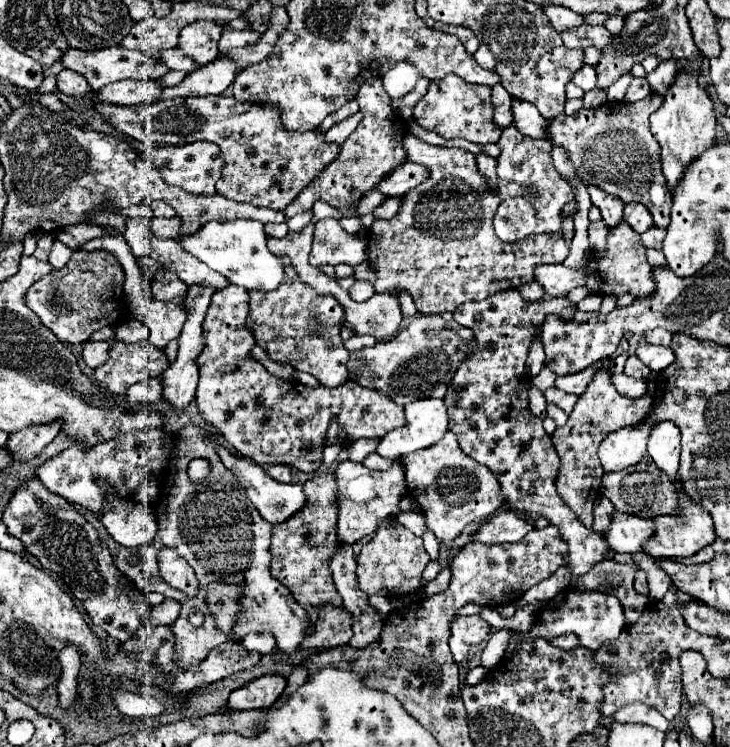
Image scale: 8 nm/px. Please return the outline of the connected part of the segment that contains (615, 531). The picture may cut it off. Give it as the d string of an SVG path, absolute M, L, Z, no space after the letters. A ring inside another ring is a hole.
M612 511L612 523L604 533L610 549L616 553L636 553L642 551L642 541L652 537L654 521L642 519L630 513Z

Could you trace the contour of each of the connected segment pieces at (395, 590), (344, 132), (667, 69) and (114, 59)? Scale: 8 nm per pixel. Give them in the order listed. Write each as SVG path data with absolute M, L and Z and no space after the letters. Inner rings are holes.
M388 517L378 525L374 537L362 547L362 553L357 558L356 576L364 593L380 593L392 599L396 595L416 591L420 587L420 575L428 563L430 555L426 553L422 539L402 527L396 517Z
M356 113L356 115L352 115L352 117L336 123L336 125L326 133L328 141L330 141L330 143L336 143L336 145L342 145L342 143L348 139L348 135L358 127L360 119L362 119L362 115Z
M674 59L660 61L660 65L652 73L646 75L652 91L660 93L660 95L664 95L668 91L668 87L674 83L674 77L676 77L676 61Z
M108 47L108 49L96 49L96 51L80 51L80 49L68 49L60 63L66 69L72 69L80 75L84 75L94 91L102 89L108 83L122 81L122 79L158 79L168 73L168 67L162 61L154 61L142 51L130 51L124 47Z

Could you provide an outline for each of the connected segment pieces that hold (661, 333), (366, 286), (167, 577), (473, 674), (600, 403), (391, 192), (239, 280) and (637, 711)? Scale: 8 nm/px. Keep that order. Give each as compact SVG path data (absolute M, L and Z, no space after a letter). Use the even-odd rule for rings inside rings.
M652 329L652 331L644 333L644 339L646 339L646 343L652 343L652 345L670 345L672 333L666 329Z
M356 281L350 289L350 295L356 299L356 301L366 301L374 295L374 287L368 283L368 281Z
M160 551L158 553L158 565L160 565L160 577L170 587L182 591L188 597L198 595L196 573L176 551Z
M481 665L470 670L466 675L465 685L474 686L486 678L488 671Z
M598 371L594 381L588 385L586 393L580 395L578 403L574 405L566 425L558 427L552 435L552 443L560 455L560 469L556 479L558 495L586 527L592 527L592 505L600 497L600 481L604 475L604 469L600 467L600 461L596 455L598 445L608 433L620 427L630 427L644 421L646 413L652 407L654 389L656 389L654 379L648 377L648 393L638 399L626 399L614 389L614 385L610 383L610 375L604 371Z
M406 161L378 185L378 191L386 193L388 197L404 197L410 189L424 183L426 179L428 179L428 169L424 165Z
M232 219L232 221L208 221L192 235L182 237L180 247L206 263L210 269L224 275L234 285L244 285L256 291L274 291L284 279L284 267L280 257L272 255L266 247L266 233L260 221Z
M628 703L628 705L620 707L618 713L614 715L614 719L616 721L630 721L630 723L646 723L646 725L660 729L660 731L670 729L670 723L664 719L664 715L644 703Z

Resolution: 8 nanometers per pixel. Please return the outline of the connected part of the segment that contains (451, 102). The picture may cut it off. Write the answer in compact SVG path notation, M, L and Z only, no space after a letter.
M448 75L440 81L430 81L428 93L414 107L414 121L424 129L436 131L444 139L462 137L472 143L496 143L500 139L500 129L492 121L494 107L490 103L490 87L472 85L456 75Z

